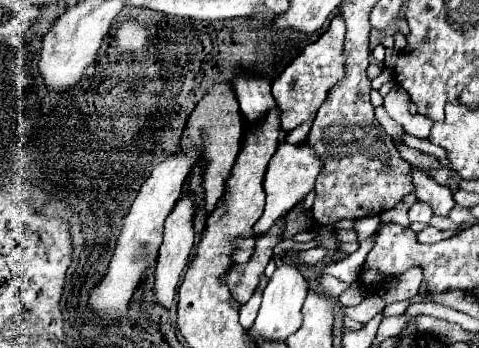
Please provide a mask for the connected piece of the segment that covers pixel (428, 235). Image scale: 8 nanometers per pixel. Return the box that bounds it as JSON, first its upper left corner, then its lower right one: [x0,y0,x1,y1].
[417,226,455,244]

